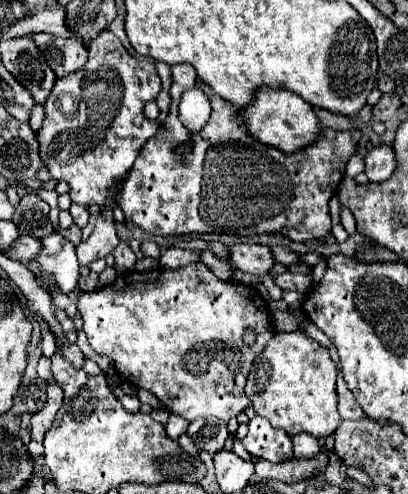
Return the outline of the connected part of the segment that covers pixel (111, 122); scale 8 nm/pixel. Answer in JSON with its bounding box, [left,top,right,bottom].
[36,31,162,207]

